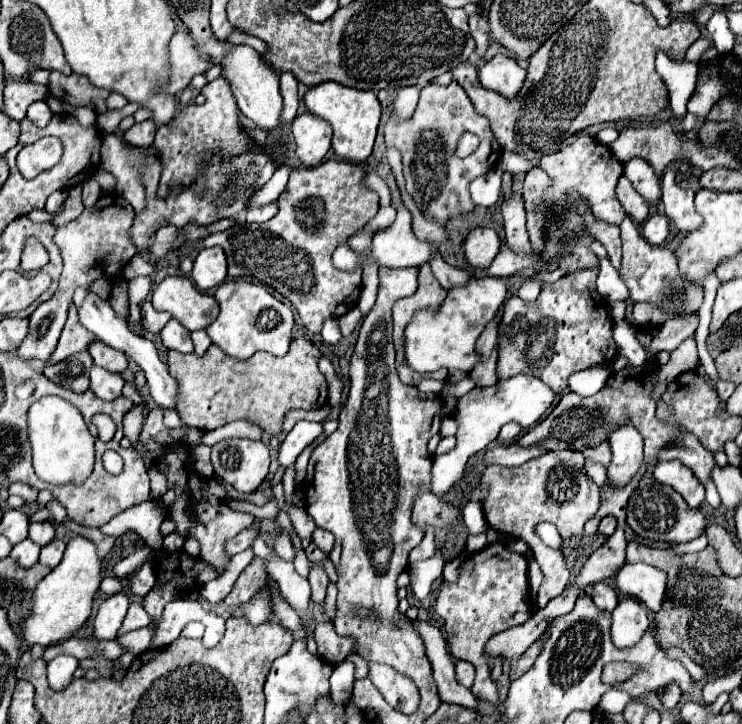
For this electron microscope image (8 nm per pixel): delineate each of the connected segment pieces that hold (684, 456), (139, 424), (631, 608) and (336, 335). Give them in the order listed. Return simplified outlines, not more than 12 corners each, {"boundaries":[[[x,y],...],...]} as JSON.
{"boundaries":[[[693,435],[679,449],[663,449],[661,459],[683,461],[705,485],[715,467],[713,453]],[[145,403],[133,405],[123,417],[125,437],[133,447],[145,421]],[[623,597],[613,611],[611,641],[619,649],[639,642],[647,609]],[[327,319],[321,329],[321,337],[329,344],[341,338],[338,319]]]}

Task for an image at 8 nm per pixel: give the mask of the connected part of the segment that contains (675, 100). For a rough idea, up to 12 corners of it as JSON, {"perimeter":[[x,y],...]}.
{"perimeter":[[657,51],[673,113],[683,117],[695,91],[699,63],[681,67]]}

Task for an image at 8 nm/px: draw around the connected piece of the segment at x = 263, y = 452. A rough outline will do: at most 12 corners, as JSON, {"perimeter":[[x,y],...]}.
{"perimeter":[[263,441],[213,445],[215,475],[241,493],[269,471]]}

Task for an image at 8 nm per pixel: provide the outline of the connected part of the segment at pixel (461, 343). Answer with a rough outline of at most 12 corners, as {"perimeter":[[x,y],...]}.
{"perimeter":[[471,277],[405,329],[419,372],[471,371],[475,341],[507,297],[497,277]]}

